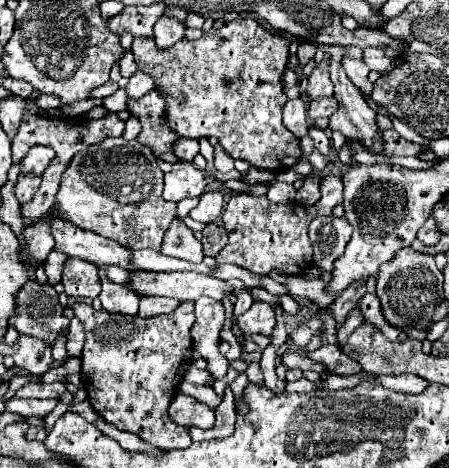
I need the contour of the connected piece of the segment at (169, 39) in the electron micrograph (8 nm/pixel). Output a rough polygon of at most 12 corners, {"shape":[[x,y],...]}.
{"shape":[[162,16],[154,24],[158,48],[170,48],[184,38],[186,24]]}

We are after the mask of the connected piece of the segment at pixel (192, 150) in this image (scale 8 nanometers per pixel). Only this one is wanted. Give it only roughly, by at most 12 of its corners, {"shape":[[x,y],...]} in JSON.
{"shape":[[178,138],[172,148],[180,160],[198,154],[198,140]]}

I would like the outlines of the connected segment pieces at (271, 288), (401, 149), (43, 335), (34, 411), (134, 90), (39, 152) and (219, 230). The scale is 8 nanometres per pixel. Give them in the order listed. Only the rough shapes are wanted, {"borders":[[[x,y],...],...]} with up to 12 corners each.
{"borders":[[[270,276],[260,284],[270,294],[286,294],[286,288]],[[382,130],[386,156],[420,156],[428,144],[404,140],[396,130]],[[28,280],[8,326],[54,344],[70,320],[52,284]],[[6,400],[6,410],[44,418],[56,400]],[[136,72],[126,86],[128,98],[138,100],[152,90],[154,80]],[[30,148],[20,174],[42,176],[54,156],[52,148]],[[220,220],[202,230],[204,256],[216,256],[228,242]]]}

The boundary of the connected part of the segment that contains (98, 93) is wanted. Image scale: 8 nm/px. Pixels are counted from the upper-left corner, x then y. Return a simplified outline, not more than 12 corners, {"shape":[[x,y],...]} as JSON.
{"shape":[[111,80],[91,92],[91,98],[105,98],[115,93],[118,83]]}

